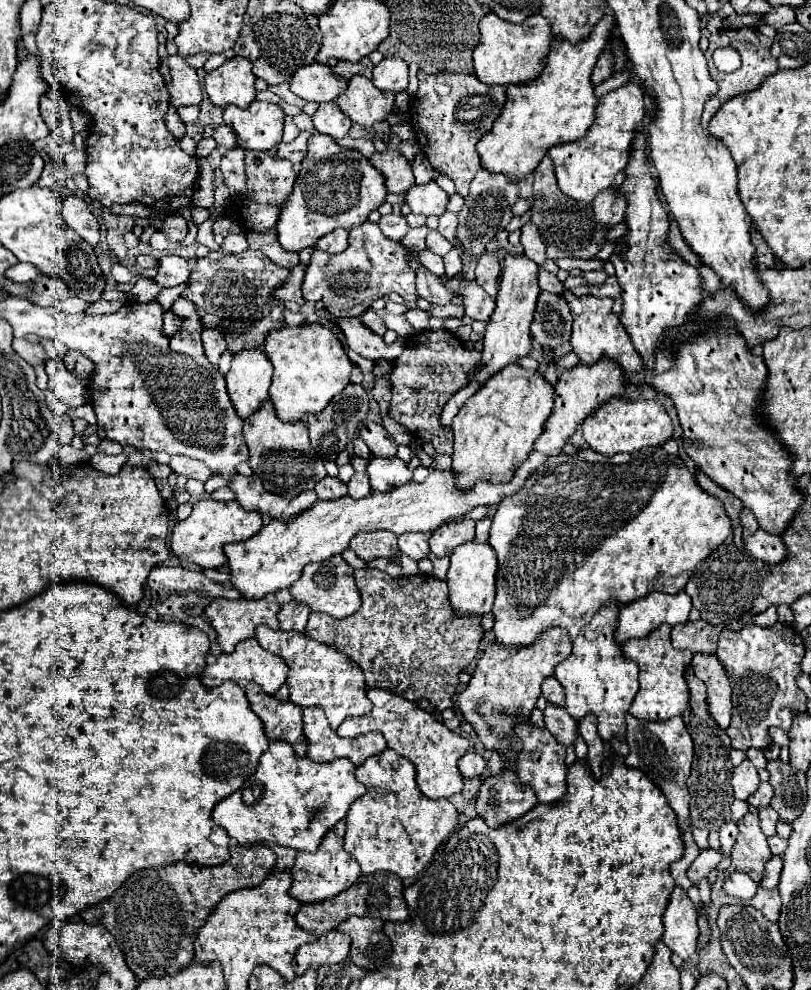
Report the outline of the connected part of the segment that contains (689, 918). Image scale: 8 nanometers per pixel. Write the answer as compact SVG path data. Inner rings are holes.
M675 886L671 900L667 904L667 910L663 914L665 934L663 942L683 960L689 960L697 950L697 916L695 906L689 900L687 892L679 886Z

